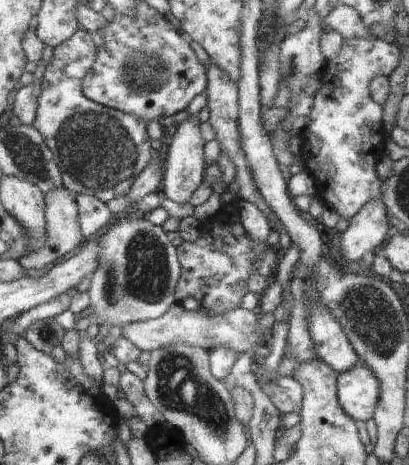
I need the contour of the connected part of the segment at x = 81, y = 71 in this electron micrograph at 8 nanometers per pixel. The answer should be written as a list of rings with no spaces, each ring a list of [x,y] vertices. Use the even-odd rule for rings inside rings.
[[[82,28],[71,40],[57,46],[54,54],[54,59],[46,67],[43,94],[34,126],[39,128],[47,144],[55,152],[57,162],[63,170],[66,187],[73,193],[97,196],[105,203],[129,194],[136,185],[139,174],[147,169],[155,158],[151,136],[147,133],[148,122],[137,118],[137,115],[95,102],[85,94],[84,80],[100,57],[100,46],[95,44],[92,32]]]

